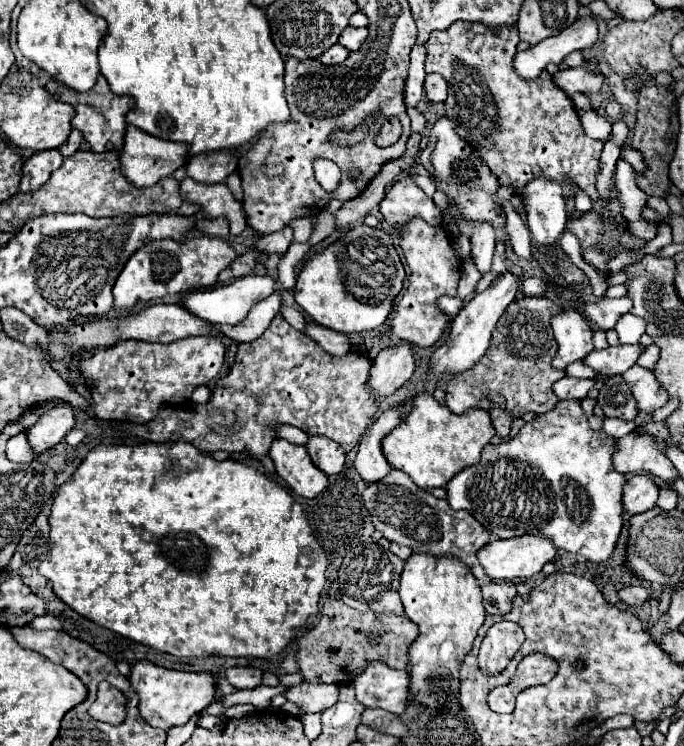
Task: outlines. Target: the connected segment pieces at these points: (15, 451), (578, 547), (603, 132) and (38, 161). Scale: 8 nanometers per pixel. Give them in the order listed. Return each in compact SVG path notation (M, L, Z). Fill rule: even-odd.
M26 433L10 437L8 443L6 443L6 451L4 453L12 463L20 463L20 465L26 465L26 463L34 461L34 457L36 457L36 453L32 451L32 447L26 441Z
M568 399L568 401L558 401L556 407L548 413L540 413L536 415L532 421L524 423L520 433L512 439L512 441L506 441L506 443L500 443L500 445L492 445L488 443L484 449L482 449L482 459L478 461L478 465L474 467L468 467L466 471L460 471L458 475L454 475L454 479L450 479L450 483L446 485L446 501L448 505L454 509L454 511L460 511L460 509L466 509L474 515L474 519L484 525L492 535L496 535L498 539L506 539L506 537L518 537L518 535L524 535L524 533L532 533L532 535L544 535L544 537L550 537L554 539L554 545L558 549L564 549L564 551L572 551L572 553L580 553L582 557L590 559L590 561L606 561L612 557L612 551L614 551L614 545L616 545L616 539L620 535L620 529L624 525L622 521L622 485L624 485L624 475L614 471L614 465L612 465L612 455L614 455L614 443L616 443L616 437L610 437L606 435L604 431L594 431L590 429L588 425L588 417L586 413L582 411L582 405L578 399Z
M582 109L578 111L578 117L580 121L584 123L584 131L594 137L594 139L600 139L600 141L608 141L610 139L610 133L612 133L612 125L606 117L602 117L596 109Z
M58 149L34 153L24 163L22 181L20 181L20 193L22 191L38 191L38 187L42 187L50 179L52 171L56 171L60 165L62 165L62 159L60 159Z

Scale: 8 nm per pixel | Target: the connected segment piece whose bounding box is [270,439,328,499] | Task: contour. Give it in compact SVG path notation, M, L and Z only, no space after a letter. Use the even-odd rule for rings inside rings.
M276 439L270 447L270 457L276 465L276 473L304 499L318 497L326 485L328 477L314 467L306 447L292 445L286 439Z

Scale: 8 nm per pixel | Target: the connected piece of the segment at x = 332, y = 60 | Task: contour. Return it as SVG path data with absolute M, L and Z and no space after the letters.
M336 43L334 47L330 47L330 49L320 57L320 61L322 61L324 65L338 65L338 63L342 63L348 55L350 55L350 51L348 51L346 47L342 47L340 43Z

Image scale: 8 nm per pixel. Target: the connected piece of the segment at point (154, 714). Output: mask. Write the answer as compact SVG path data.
M138 661L128 679L140 697L140 715L148 725L160 729L184 725L190 717L200 715L216 697L216 677L212 673L184 673L158 667L150 661Z

